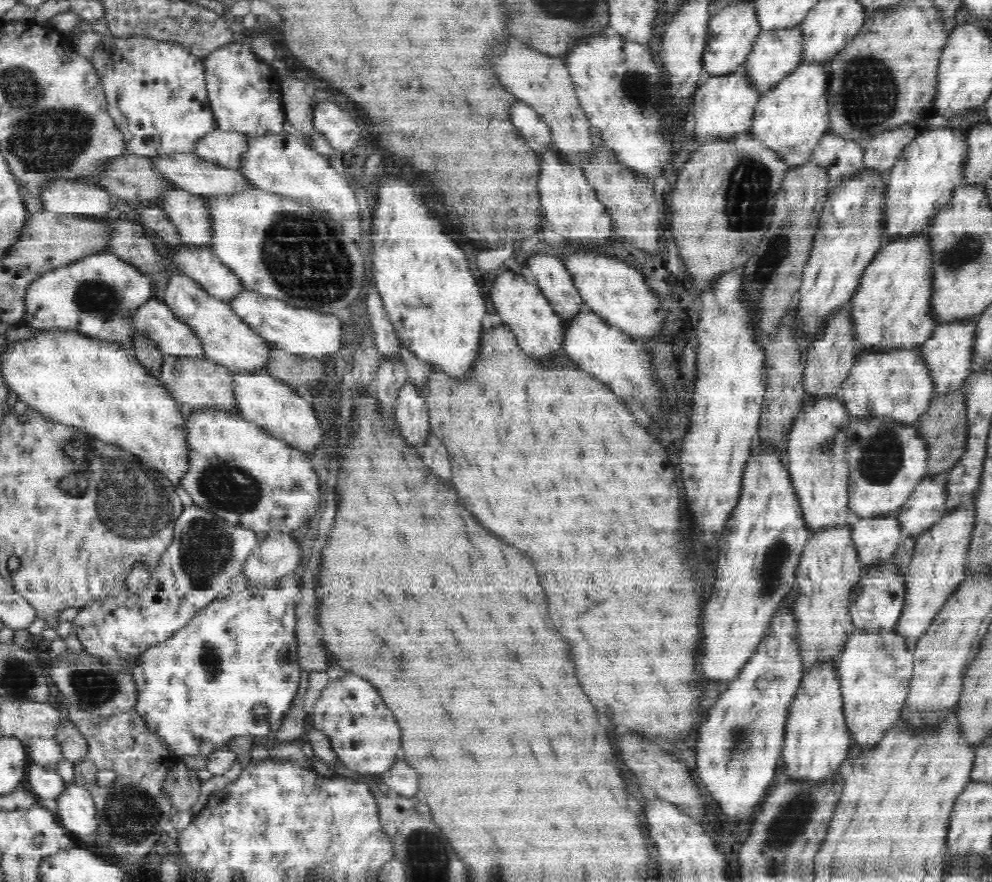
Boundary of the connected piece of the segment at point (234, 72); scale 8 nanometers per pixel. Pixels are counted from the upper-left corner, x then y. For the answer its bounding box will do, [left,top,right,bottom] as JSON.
[203,39,284,138]

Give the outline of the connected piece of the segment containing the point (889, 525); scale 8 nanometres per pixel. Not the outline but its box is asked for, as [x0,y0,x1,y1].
[853,512,903,564]

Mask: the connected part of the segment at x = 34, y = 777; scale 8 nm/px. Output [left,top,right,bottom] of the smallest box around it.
[27,765,68,811]

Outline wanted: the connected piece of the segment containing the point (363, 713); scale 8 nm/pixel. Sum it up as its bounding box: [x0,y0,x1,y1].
[312,672,402,775]

